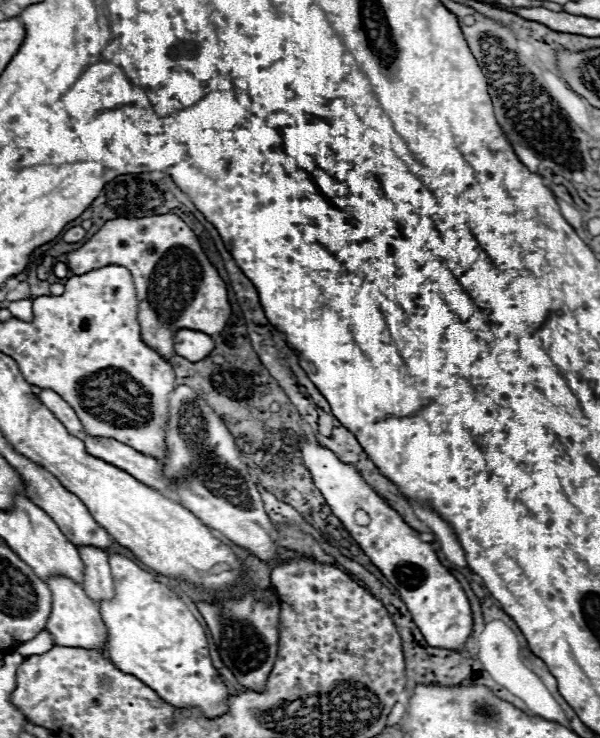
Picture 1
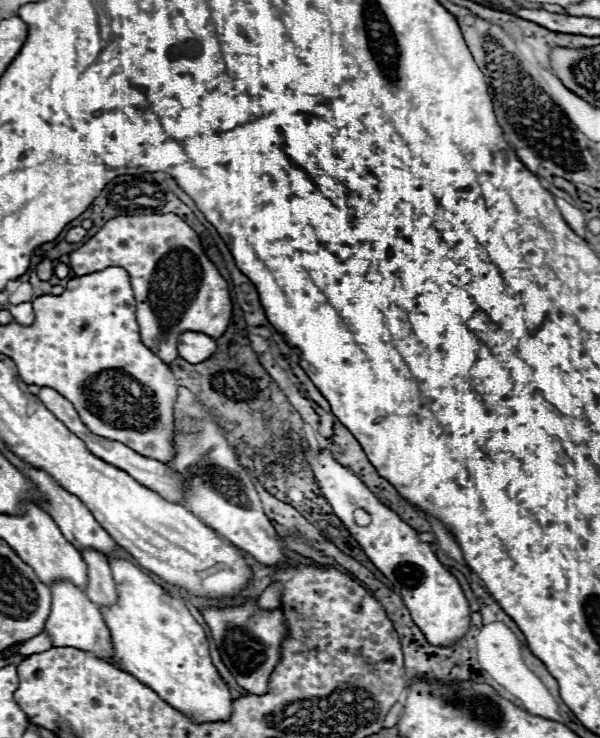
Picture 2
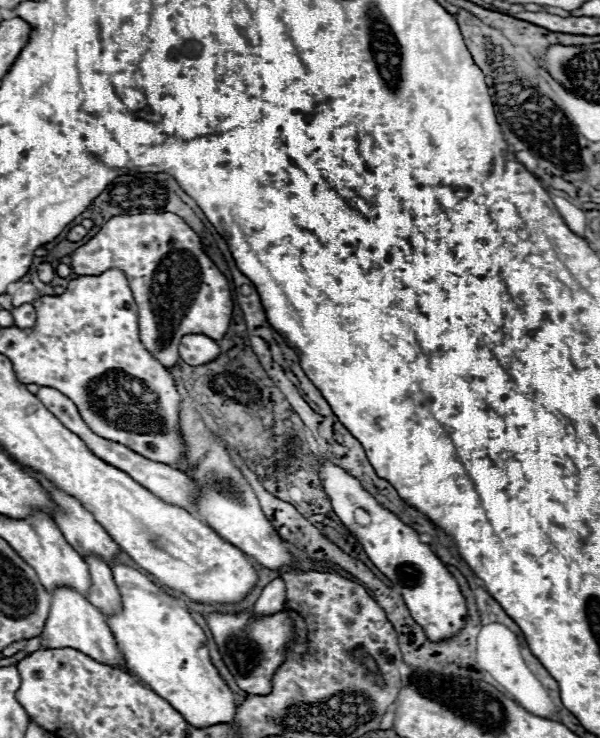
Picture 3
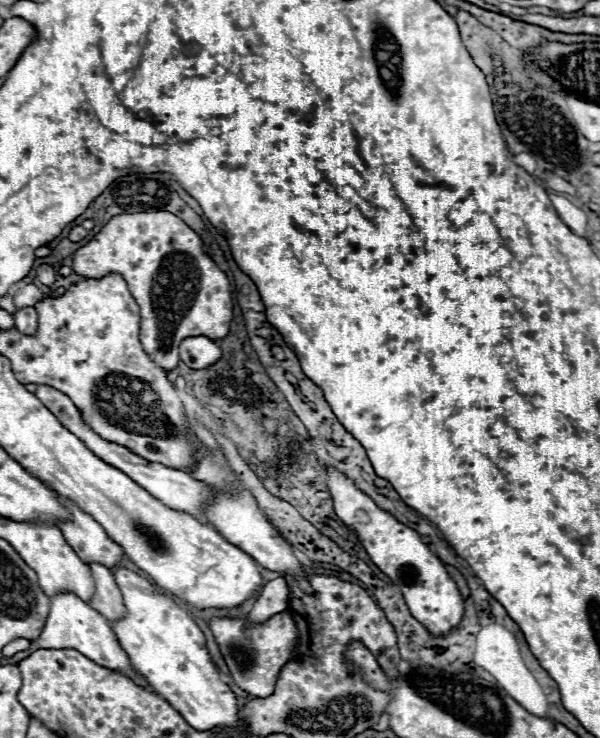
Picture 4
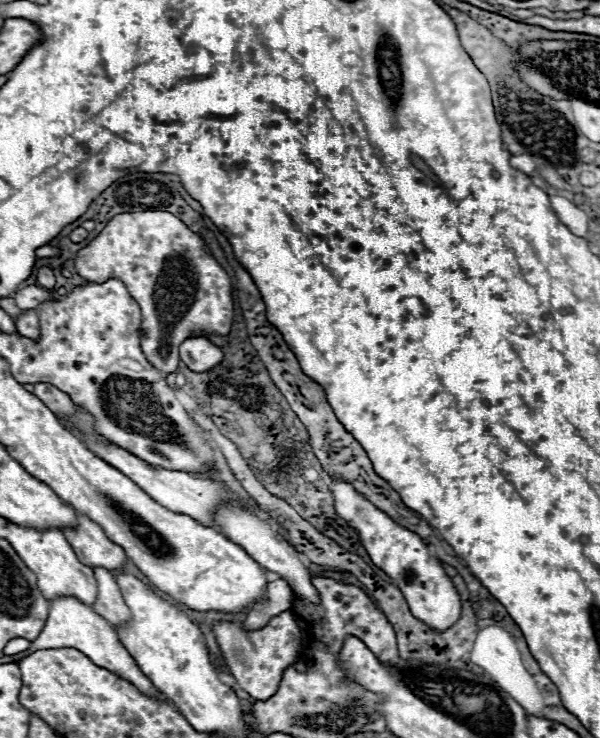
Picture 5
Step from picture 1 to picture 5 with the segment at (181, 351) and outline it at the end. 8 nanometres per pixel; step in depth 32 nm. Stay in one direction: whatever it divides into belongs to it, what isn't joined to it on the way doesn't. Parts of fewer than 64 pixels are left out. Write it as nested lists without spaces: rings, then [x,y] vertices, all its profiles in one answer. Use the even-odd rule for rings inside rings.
[[[188,338],[180,344],[180,358],[194,372],[210,372],[214,364],[222,362],[222,356],[222,350],[206,338]]]

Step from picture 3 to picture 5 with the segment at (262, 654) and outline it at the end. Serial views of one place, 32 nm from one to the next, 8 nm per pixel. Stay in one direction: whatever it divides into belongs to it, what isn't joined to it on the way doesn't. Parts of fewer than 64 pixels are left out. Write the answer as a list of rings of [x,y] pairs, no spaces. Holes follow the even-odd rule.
[[[282,612],[274,616],[262,630],[242,632],[240,624],[218,622],[214,624],[214,634],[220,644],[220,650],[226,658],[226,664],[240,684],[254,700],[268,700],[278,690],[282,672],[300,658],[300,628],[292,612]]]

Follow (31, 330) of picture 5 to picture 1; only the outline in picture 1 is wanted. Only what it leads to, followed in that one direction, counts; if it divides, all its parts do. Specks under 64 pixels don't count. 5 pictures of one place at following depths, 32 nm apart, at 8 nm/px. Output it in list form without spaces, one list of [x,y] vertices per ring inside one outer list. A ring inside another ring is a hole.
[[[20,300],[20,302],[8,302],[8,310],[18,320],[32,320],[32,300]]]

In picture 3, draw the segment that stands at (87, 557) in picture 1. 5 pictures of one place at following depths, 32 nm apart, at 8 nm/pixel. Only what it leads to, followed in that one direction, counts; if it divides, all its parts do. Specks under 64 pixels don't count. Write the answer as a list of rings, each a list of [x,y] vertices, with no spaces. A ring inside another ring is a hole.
[[[86,558],[86,562],[92,576],[92,590],[88,596],[90,604],[94,604],[106,616],[118,612],[118,608],[122,608],[122,598],[114,584],[110,566],[98,558]]]

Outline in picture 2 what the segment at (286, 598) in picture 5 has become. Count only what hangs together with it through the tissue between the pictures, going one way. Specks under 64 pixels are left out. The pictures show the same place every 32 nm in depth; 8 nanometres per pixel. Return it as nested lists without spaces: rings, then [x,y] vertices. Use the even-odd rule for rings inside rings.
[[[272,582],[258,598],[260,610],[278,610],[282,606],[282,584]]]

